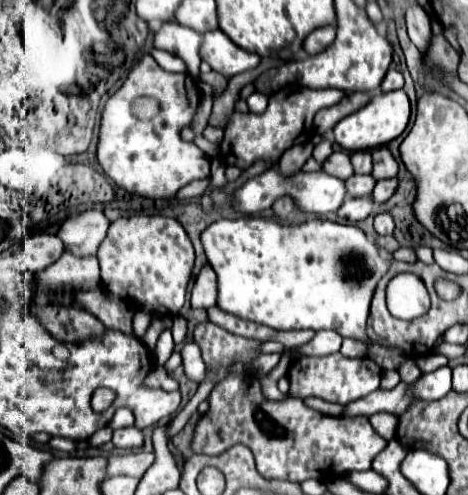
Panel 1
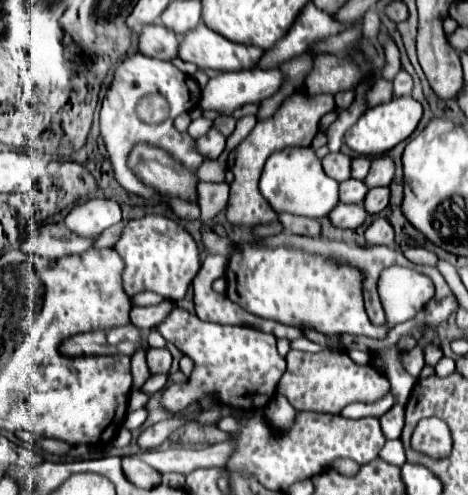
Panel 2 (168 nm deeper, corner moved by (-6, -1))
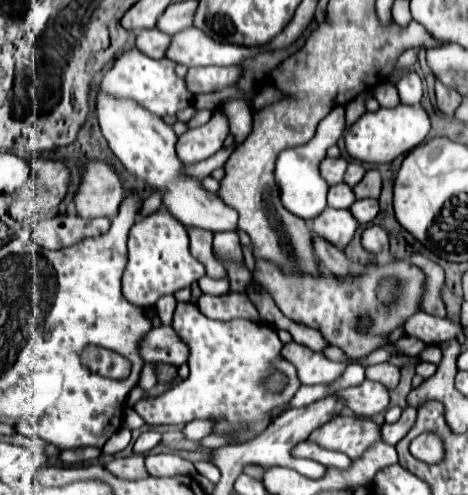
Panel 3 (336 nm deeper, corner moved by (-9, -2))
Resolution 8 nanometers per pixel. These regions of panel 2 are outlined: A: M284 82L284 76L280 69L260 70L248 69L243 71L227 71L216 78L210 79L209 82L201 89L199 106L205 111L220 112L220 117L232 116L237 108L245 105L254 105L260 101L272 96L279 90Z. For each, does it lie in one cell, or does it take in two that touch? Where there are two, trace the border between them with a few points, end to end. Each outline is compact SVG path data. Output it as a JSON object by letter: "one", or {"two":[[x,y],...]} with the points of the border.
{"A":"one"}

